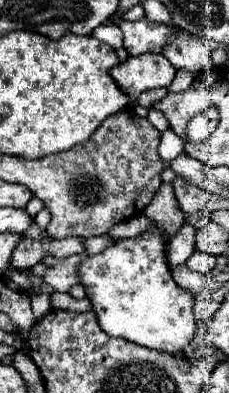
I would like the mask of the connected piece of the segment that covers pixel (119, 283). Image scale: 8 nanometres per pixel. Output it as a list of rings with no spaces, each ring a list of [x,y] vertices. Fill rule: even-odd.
[[[153,222],[137,238],[111,242],[101,254],[81,260],[79,284],[85,286],[97,322],[109,336],[181,356],[195,334],[195,298],[181,290],[171,278],[165,246],[167,238],[161,226]]]

